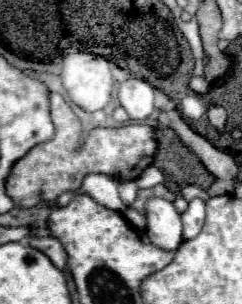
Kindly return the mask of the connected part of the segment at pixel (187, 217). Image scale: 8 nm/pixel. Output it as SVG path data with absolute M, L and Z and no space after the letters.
M194 199L188 209L182 213L182 241L190 241L194 239L204 225L204 201L202 199Z

